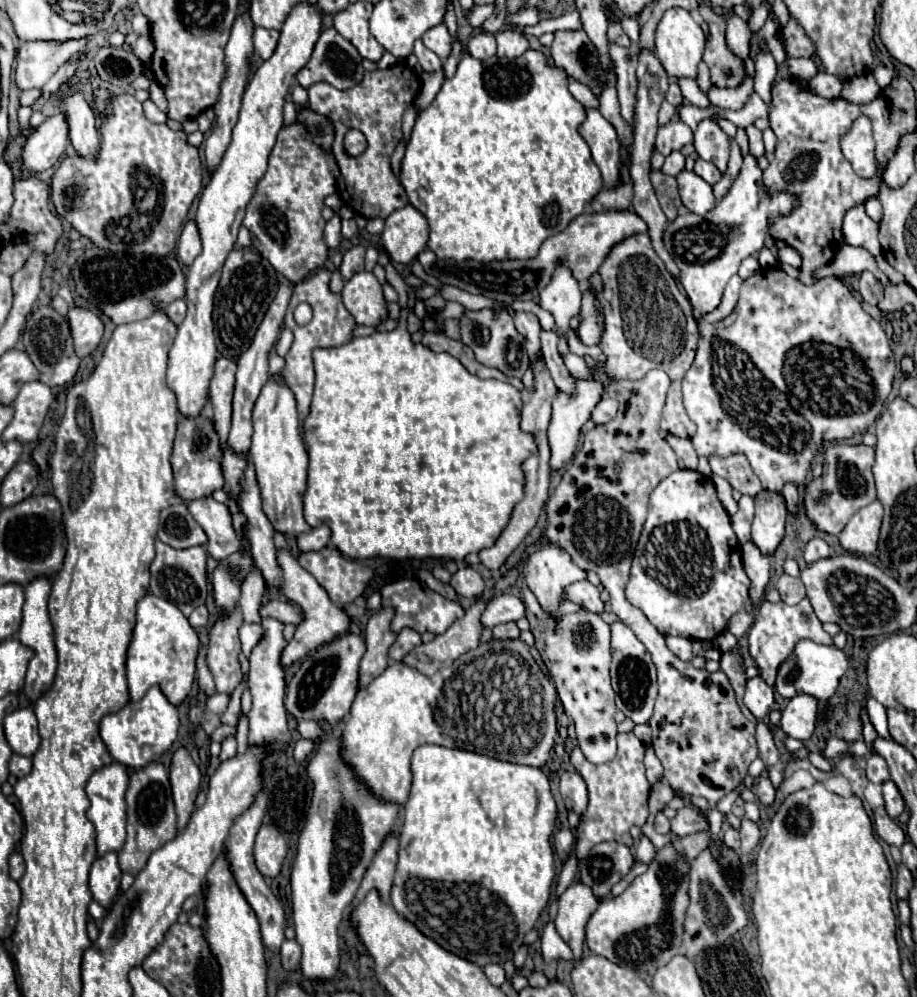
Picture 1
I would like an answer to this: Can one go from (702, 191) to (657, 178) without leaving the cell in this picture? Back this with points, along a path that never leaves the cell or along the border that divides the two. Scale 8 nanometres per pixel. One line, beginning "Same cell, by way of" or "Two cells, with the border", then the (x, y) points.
Two cells, with the border (676, 177), (680, 198), (684, 210)

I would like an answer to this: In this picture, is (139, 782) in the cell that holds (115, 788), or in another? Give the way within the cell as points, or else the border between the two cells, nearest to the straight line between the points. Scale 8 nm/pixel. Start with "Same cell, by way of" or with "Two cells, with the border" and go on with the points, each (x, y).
Two cells, with the border (118, 853), (124, 847), (127, 838), (127, 804), (125, 795), (129, 786), (130, 772)

